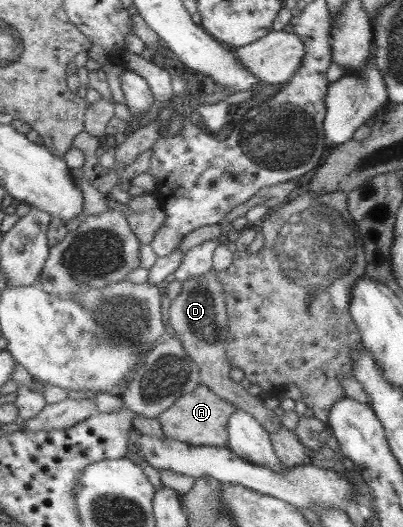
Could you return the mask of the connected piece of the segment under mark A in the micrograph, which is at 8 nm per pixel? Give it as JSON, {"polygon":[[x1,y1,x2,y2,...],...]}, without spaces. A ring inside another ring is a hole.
{"polygon":[[199,384,192,392,180,396,157,419,168,438,196,446,227,447,227,422,236,409,234,404,212,392,206,385]]}

